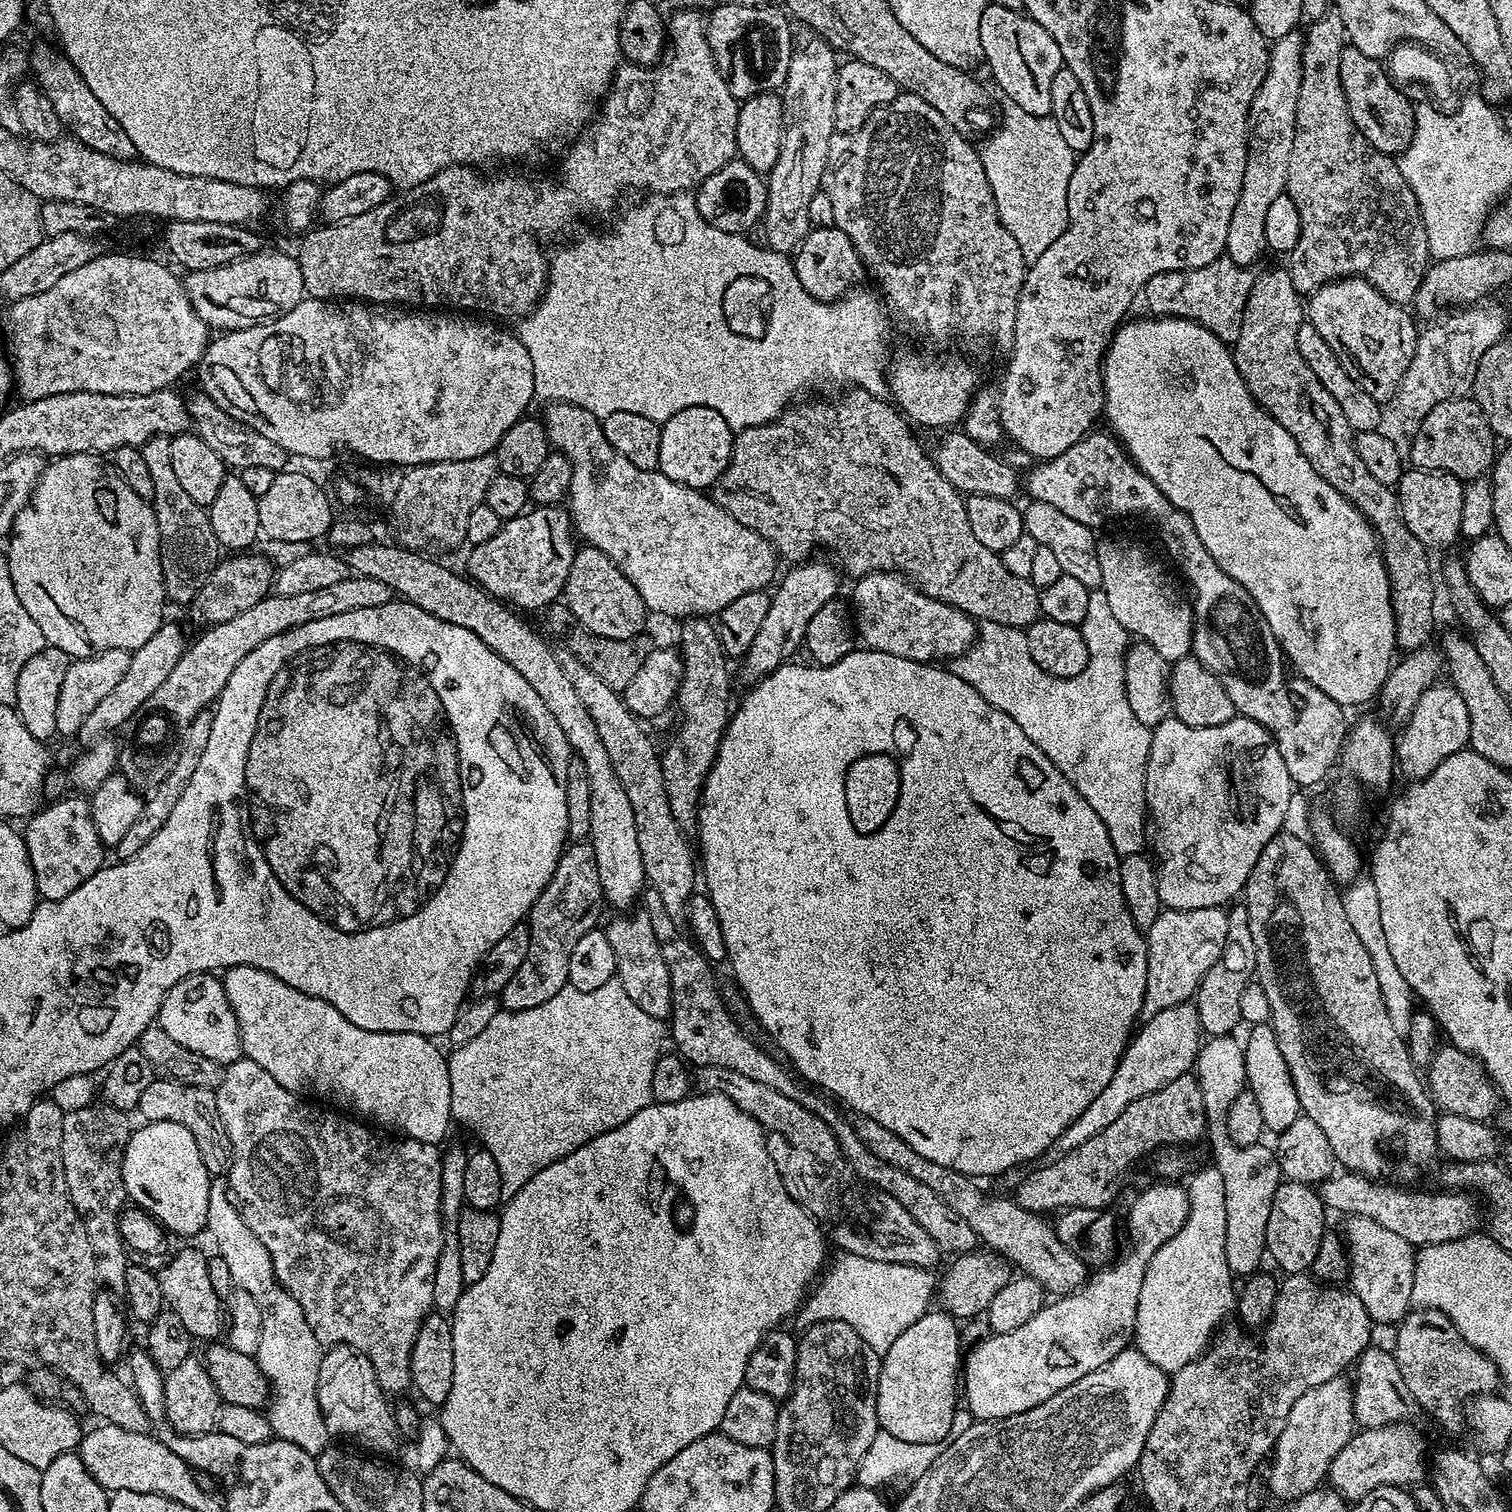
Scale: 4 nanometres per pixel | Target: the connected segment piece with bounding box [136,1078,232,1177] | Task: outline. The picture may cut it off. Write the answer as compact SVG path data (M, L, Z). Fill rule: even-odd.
M161 1080L150 1082L149 1088L142 1094L136 1112L141 1121L178 1122L178 1126L186 1126L190 1134L194 1134L194 1142L198 1142L198 1154L202 1154L202 1162L206 1166L209 1177L227 1176L232 1169L232 1147L230 1134L226 1134L226 1126L222 1126L222 1118L218 1114L218 1102L213 1089L202 1086L186 1086L182 1082Z

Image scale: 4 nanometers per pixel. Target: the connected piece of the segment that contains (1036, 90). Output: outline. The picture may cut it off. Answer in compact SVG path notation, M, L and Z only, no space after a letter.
M988 2L984 5L980 37L983 63L988 63L997 86L1004 91L1003 95L1022 106L1026 114L1051 116L1050 85L1054 83L1054 74L1064 67L1064 59L1062 50L1058 50L1058 42L1050 38L1050 33L1042 30L1042 26L1023 11L1015 12Z

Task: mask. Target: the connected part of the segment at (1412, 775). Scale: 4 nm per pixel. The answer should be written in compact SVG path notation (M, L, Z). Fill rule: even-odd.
M1437 682L1414 702L1414 710L1408 715L1403 725L1404 733L1398 736L1396 749L1396 768L1405 776L1405 781L1415 782L1434 774L1450 754L1460 752L1469 747L1470 714L1466 714L1466 705L1462 702L1462 694L1453 688L1451 683Z

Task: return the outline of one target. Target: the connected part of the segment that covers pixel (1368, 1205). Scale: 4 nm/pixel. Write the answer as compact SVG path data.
M1341 1171L1333 1174L1319 1185L1320 1197L1324 1199L1325 1209L1344 1212L1345 1217L1365 1216L1378 1226L1386 1226L1401 1238L1406 1238L1414 1246L1441 1244L1477 1231L1476 1223L1482 1216L1476 1213L1477 1201L1464 1190L1435 1190L1436 1192L1407 1192L1392 1184L1380 1184L1379 1179L1364 1176L1361 1172Z

